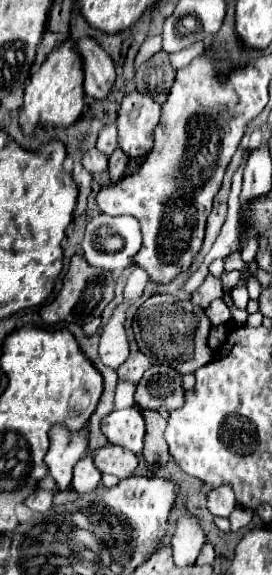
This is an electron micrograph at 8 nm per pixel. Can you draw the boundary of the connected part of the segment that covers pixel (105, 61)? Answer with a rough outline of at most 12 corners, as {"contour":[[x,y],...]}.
{"contour":[[76,39],[86,95],[106,99],[116,79],[110,55]]}

